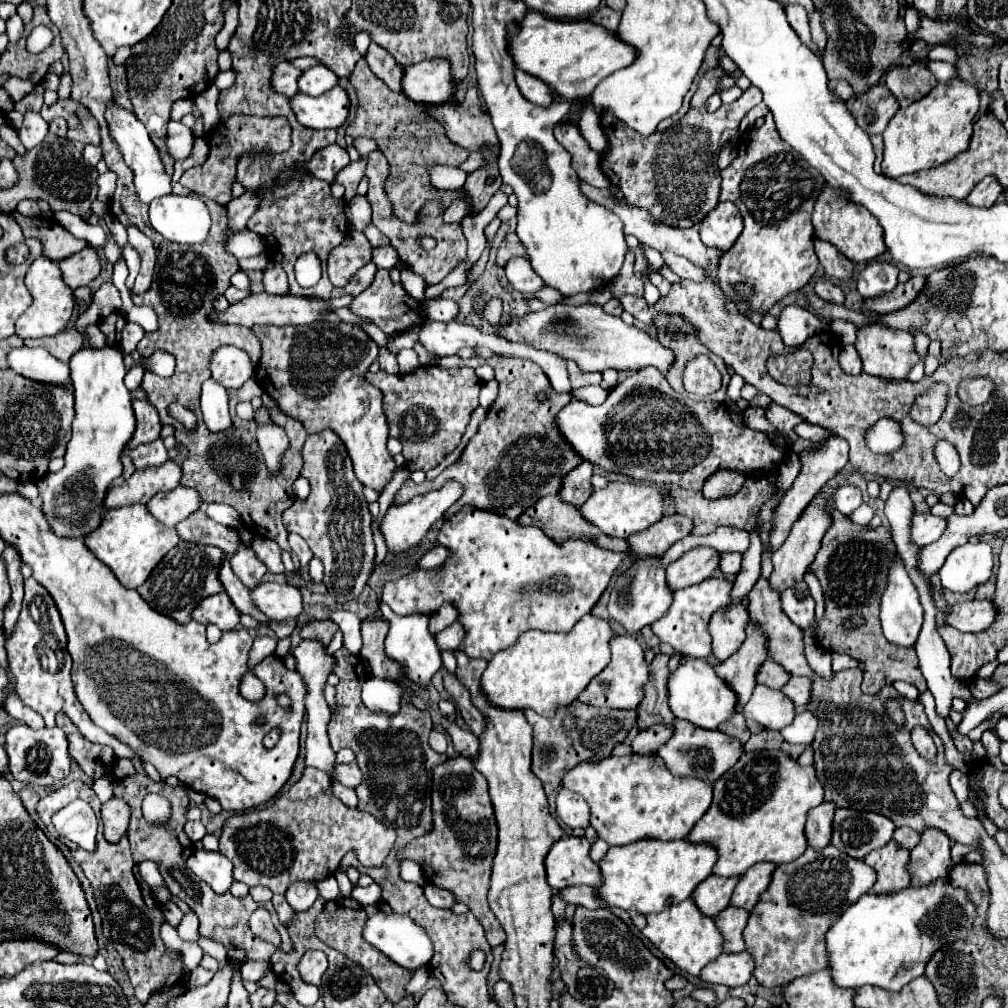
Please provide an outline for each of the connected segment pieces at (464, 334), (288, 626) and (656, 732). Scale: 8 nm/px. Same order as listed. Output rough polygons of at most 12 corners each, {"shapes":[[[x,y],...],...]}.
{"shapes":[[[428,320],[418,342],[434,356],[462,346],[500,352],[500,338],[470,324]],[[296,620],[270,624],[276,638],[286,638],[296,630]],[[674,724],[650,726],[632,740],[634,754],[656,754]]]}

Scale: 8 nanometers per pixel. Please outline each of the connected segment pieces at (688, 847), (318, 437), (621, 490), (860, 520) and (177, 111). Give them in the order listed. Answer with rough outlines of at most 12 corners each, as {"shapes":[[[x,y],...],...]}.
{"shapes":[[[688,840],[612,846],[596,896],[646,916],[690,898],[716,850]],[[310,434],[312,494],[284,510],[338,602],[360,596],[372,518],[344,442]],[[610,482],[580,514],[612,538],[628,538],[662,518],[662,492]],[[862,504],[848,516],[854,524],[868,524],[874,510]],[[188,100],[174,102],[170,110],[172,120],[190,114]]]}

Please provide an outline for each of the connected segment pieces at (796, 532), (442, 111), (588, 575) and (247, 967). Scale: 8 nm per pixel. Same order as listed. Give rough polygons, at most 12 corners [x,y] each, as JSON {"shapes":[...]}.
{"shapes":[[[816,496],[772,554],[778,592],[802,580],[832,518]],[[470,88],[456,106],[432,106],[448,138],[470,152],[500,144]],[[472,506],[438,572],[386,582],[396,614],[450,602],[460,652],[568,632],[620,566],[580,538]],[[248,961],[240,966],[243,979],[257,982],[268,962]]]}

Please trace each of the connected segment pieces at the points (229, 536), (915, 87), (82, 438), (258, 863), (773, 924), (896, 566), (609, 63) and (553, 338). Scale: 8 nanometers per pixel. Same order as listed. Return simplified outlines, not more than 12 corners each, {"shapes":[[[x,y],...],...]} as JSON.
{"shapes":[[[202,510],[176,526],[180,540],[236,554],[236,528],[214,522]],[[922,64],[896,66],[886,86],[900,108],[924,98],[938,80]],[[122,350],[70,358],[66,466],[38,482],[58,536],[100,526],[136,418]],[[306,768],[224,822],[234,880],[284,894],[346,852],[382,866],[396,830]],[[832,844],[776,866],[744,928],[754,978],[824,970],[876,872]],[[898,554],[880,600],[884,636],[914,646],[924,622]],[[530,10],[514,66],[568,100],[628,66],[636,50],[590,20]],[[596,304],[528,312],[498,336],[606,368],[666,374],[672,350]]]}

